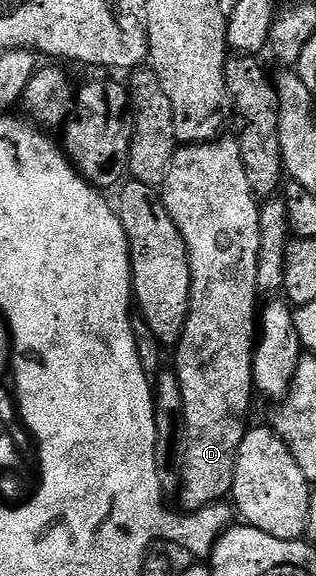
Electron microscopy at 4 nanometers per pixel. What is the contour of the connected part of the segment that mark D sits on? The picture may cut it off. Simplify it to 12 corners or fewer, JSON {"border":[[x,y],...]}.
{"border":[[235,138],[177,147],[174,371],[188,514],[232,491],[250,427],[260,204]]}

